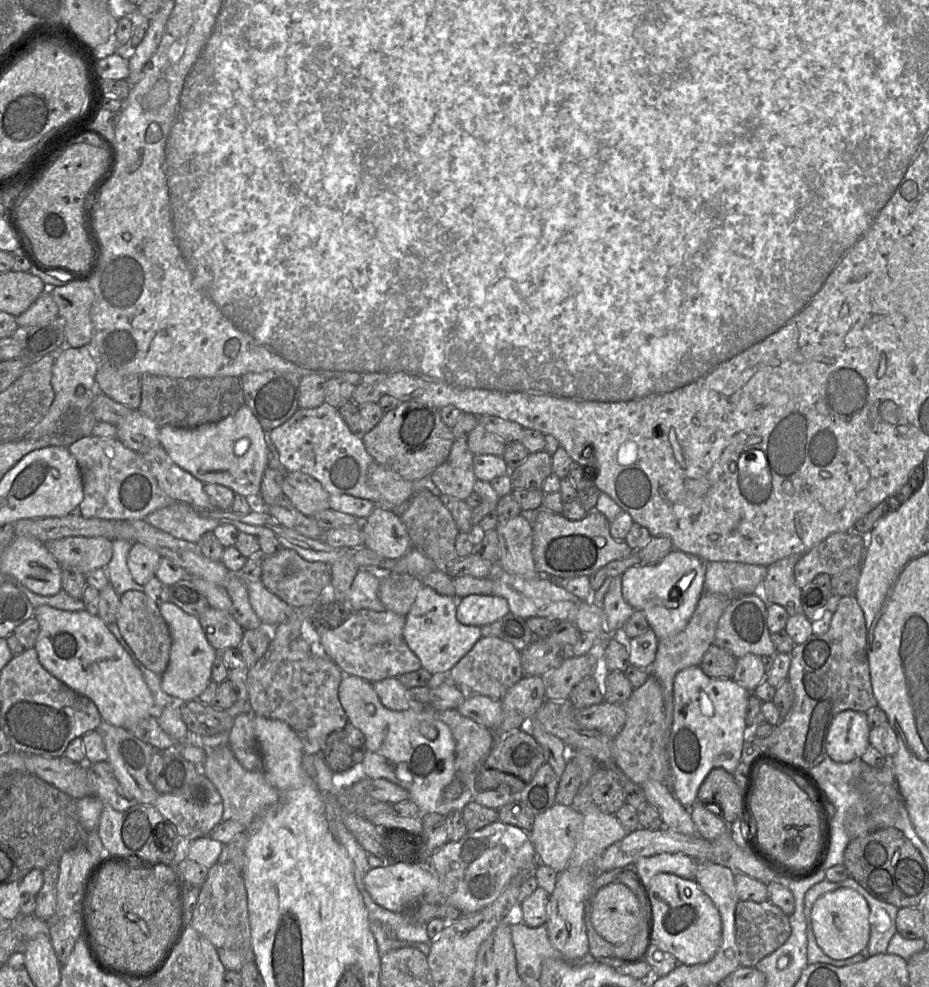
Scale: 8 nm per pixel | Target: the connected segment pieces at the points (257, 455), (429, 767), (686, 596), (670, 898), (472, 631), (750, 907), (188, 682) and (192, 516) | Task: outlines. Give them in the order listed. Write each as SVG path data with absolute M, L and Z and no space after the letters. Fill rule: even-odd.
M246 404L220 422L195 429L160 427L159 439L170 458L202 483L223 485L254 504L258 499L261 502L261 483L268 467L268 446L264 429Z
M344 675L339 685L338 696L347 715L348 722L359 729L365 737L365 753L363 761L354 767L354 773L370 779L387 779L405 789L409 800L419 808L419 816L437 812L443 789L456 777L455 771L455 741L447 724L437 718L435 712L429 708L424 710L394 711L386 708L374 690L373 683L354 675ZM427 722L435 726L438 736L434 740L424 737L419 730L419 724Z
M673 549L655 564L640 564L628 568L621 575L622 596L634 610L644 613L658 641L665 640L687 626L704 593L705 576L706 563L703 560Z
M659 873L651 879L648 886L653 911L654 943L662 945L680 964L696 965L710 961L721 944L721 917L696 880L671 873Z
M423 585L406 614L403 630L408 647L420 659L422 668L432 675L445 675L482 637L481 627L461 624L456 618L458 599L439 594Z
M739 901L735 909L735 937L740 966L754 967L783 945L791 934L789 916L771 902Z
M171 601L162 603L159 608L172 637L170 661L161 676L161 688L182 701L198 700L212 679L212 666L217 651L208 642L197 617L186 613Z
M183 502L159 509L148 515L145 521L175 538L196 544L204 533L213 531L220 524Z

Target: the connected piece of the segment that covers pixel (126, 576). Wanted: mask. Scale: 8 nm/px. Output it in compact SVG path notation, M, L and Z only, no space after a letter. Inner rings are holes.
M114 540L112 543L113 555L105 568L115 592L120 596L129 590L144 592L144 586L133 579L127 564L128 554L133 543L126 540Z

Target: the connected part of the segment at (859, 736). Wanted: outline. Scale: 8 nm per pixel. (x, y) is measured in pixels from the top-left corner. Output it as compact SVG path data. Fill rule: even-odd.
M844 710L832 720L826 741L826 753L835 762L861 758L870 745L870 727L865 712Z

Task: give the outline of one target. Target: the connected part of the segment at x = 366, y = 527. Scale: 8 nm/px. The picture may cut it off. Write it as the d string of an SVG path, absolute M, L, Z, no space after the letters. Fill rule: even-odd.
M377 504L362 523L364 547L390 559L403 557L412 549L406 526L393 509Z

